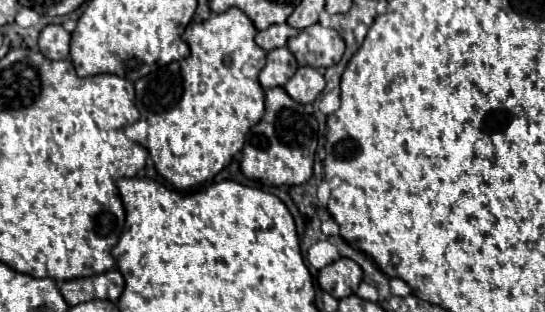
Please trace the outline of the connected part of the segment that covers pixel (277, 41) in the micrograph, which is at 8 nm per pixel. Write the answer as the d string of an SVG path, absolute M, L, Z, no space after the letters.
M274 24L270 26L268 30L262 30L256 34L256 44L262 48L262 50L272 50L272 48L280 48L280 46L286 46L288 38L296 36L298 30L290 28L288 24Z

